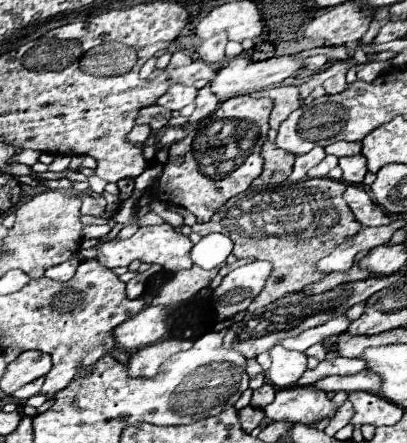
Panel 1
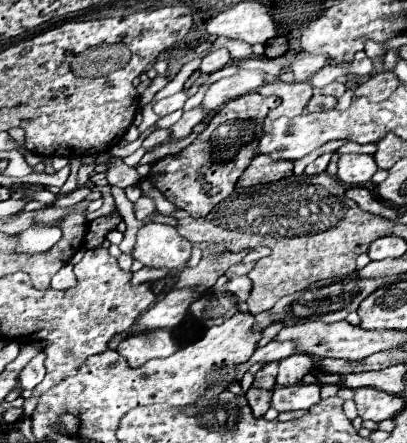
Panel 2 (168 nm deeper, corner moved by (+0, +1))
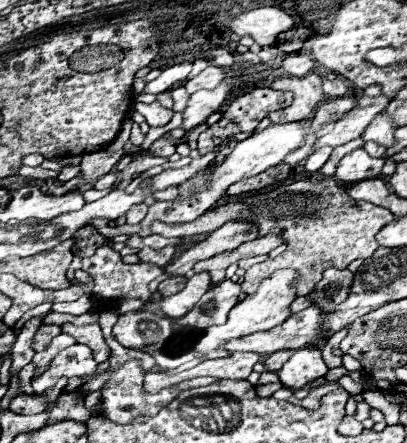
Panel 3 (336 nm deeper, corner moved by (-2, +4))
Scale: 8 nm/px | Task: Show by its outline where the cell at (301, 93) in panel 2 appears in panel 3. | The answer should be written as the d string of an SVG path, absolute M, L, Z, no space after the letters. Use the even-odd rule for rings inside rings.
M314 72L304 78L294 76L282 76L276 78L270 88L274 90L290 90L294 94L294 100L288 108L282 108L282 112L272 112L268 118L270 122L292 122L292 120L304 120L312 114L312 110L324 100L322 94L322 78Z

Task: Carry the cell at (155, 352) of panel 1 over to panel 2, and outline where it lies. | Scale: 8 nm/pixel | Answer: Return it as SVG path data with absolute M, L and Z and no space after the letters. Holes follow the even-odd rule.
M156 329L156 331L144 331L136 335L128 335L120 345L118 353L130 363L130 367L140 367L148 359L154 357L168 357L178 349L176 341L172 339L170 331Z

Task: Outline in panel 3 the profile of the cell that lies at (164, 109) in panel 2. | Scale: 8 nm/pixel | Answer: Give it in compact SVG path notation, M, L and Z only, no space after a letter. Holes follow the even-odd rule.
M136 102L134 110L140 112L150 126L166 126L170 122L170 118L174 116L174 110L172 108L164 108L160 102L152 102L152 104Z

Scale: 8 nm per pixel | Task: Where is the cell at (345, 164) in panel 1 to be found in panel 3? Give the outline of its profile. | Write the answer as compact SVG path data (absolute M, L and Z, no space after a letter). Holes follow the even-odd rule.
M358 148L358 150L346 154L338 162L334 178L344 184L354 184L360 180L376 178L376 176L380 176L384 162L386 162L384 158L372 158L364 148Z

